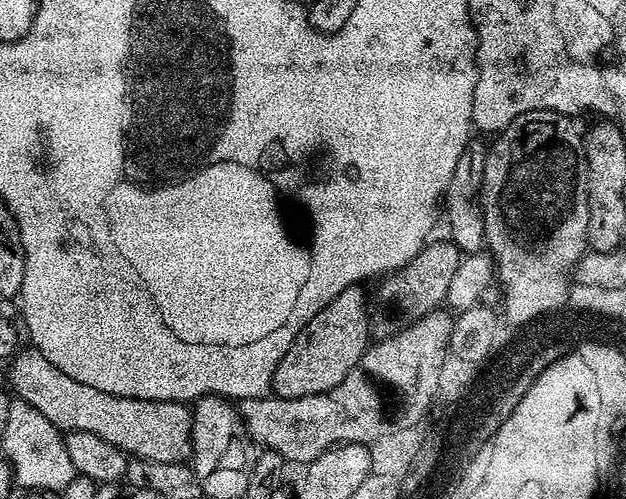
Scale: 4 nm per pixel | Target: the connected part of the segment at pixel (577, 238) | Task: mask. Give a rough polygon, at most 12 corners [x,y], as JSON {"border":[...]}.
{"border":[[513,118],[490,141],[485,248],[501,312],[568,303],[588,251],[576,121]]}

